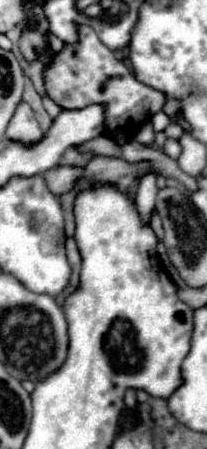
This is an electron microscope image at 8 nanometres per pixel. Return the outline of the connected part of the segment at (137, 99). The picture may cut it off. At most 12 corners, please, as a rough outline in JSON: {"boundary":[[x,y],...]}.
{"boundary":[[89,25],[43,69],[61,109],[105,107],[107,135],[163,107]]}

